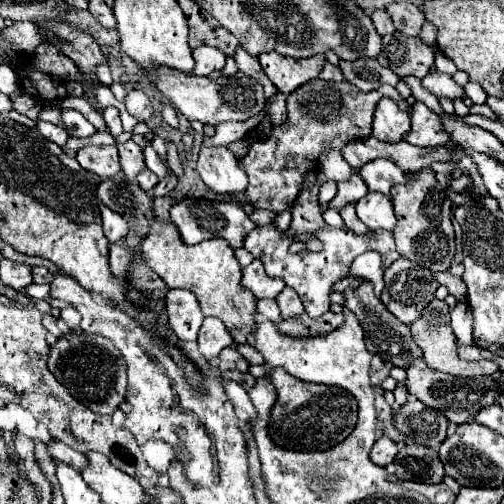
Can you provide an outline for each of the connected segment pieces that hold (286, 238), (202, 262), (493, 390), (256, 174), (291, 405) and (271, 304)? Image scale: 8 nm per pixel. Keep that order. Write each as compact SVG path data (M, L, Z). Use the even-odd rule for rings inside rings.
M273 222L267 226L257 226L255 230L251 230L245 238L245 248L259 260L263 260L265 270L269 276L275 278L283 278L285 284L289 288L293 288L303 306L305 312L311 318L319 318L321 314L325 314L331 306L329 294L335 282L343 280L345 276L349 276L351 272L351 262L367 252L367 250L375 250L381 254L383 258L383 268L389 268L395 260L401 258L401 254L395 250L395 242L393 242L393 234L387 230L369 230L367 234L355 234L353 230L349 230L347 226L343 228L333 228L329 224L325 224L321 230L313 233L321 242L323 242L323 250L321 252L305 252L305 254L291 254L289 246L293 244L293 236L289 236L289 230L279 230Z
M159 216L149 218L149 232L141 242L143 258L151 270L155 270L169 288L187 288L191 290L205 316L219 318L233 340L243 344L249 340L255 328L255 296L251 290L241 286L241 266L223 238L211 238L195 246L187 246L181 240L181 234L173 222L165 222Z
M415 360L415 364L411 364L407 368L407 390L411 396L415 396L417 400L421 400L423 404L443 412L447 416L449 422L453 424L467 424L473 422L475 416L495 404L495 398L499 394L499 386L497 380L493 376L471 376L471 378L457 378L445 372L437 372L431 370L423 360Z
M313 80L303 88L297 88L287 98L289 120L287 124L273 128L267 140L257 140L251 144L241 164L249 176L247 196L255 208L267 208L275 212L283 212L289 202L293 202L305 182L307 172L317 168L317 158L323 150L335 148L341 150L347 140L363 138L371 134L371 122L375 106L381 98L401 100L401 110L411 114L411 104L401 98L401 94L393 86L381 86L373 92L361 92L351 82L323 82Z
M283 368L271 370L271 382L277 388L277 402L271 410L271 436L283 448L301 452L323 450L341 444L357 424L357 400L339 386L313 384L287 374Z
M259 300L257 302L257 310L261 314L265 314L271 322L279 322L281 320L281 314L279 314L279 308L277 308L275 300Z

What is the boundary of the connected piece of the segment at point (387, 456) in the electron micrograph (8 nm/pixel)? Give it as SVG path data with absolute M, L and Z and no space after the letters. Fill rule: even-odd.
M387 436L379 438L379 440L375 442L375 446L371 448L371 460L373 460L375 464L379 464L379 466L391 464L393 458L395 458L395 454L397 454L397 444L395 444L391 438L387 438Z

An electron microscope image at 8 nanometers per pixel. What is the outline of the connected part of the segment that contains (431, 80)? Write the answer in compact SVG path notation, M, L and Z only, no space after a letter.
M429 72L421 80L421 84L425 90L429 90L431 94L435 94L439 98L449 98L449 100L463 100L465 98L465 88L457 86L449 74Z

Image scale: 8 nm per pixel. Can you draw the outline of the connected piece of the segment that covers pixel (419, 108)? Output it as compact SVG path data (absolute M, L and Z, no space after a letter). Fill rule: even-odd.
M415 102L411 120L413 126L405 142L413 146L443 146L451 142L451 136L445 132L441 118L433 110L429 110L423 102Z

